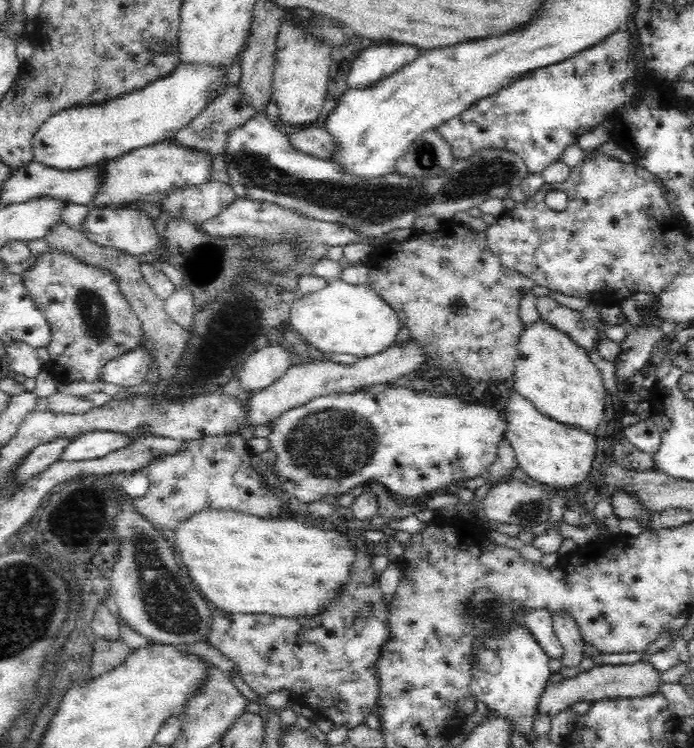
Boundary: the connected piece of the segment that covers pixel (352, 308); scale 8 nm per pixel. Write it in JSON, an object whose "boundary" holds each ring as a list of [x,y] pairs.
{"boundary":[[[335,279],[316,292],[298,294],[291,303],[290,329],[298,332],[316,352],[353,354],[359,359],[374,356],[396,344],[400,330],[396,313],[367,285],[348,284]]]}

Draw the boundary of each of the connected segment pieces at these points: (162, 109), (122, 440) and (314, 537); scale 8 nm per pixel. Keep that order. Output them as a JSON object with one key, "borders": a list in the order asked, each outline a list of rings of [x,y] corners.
{"borders":[[[[181,62],[168,76],[150,81],[150,84],[146,84],[144,88],[114,97],[114,100],[104,104],[74,107],[55,113],[40,125],[32,137],[30,143],[33,160],[43,164],[44,167],[56,168],[59,171],[73,171],[101,164],[124,153],[167,140],[175,132],[190,124],[192,119],[196,119],[196,116],[232,87],[228,80],[228,70],[229,68],[222,64]]],[[[92,431],[76,436],[58,458],[60,463],[78,463],[104,458],[114,451],[131,444],[131,439],[123,433],[112,431]]],[[[209,508],[202,512],[192,514],[188,520],[180,522],[175,526],[174,544],[172,544],[173,552],[178,562],[182,562],[182,569],[188,574],[191,583],[196,586],[201,596],[213,606],[213,610],[224,611],[230,614],[249,614],[249,615],[265,615],[270,617],[304,617],[316,614],[321,608],[338,592],[338,588],[342,584],[346,584],[348,578],[350,563],[353,563],[354,553],[357,550],[355,546],[355,535],[346,531],[338,533],[336,530],[326,530],[311,527],[302,522],[296,522],[298,519],[278,520],[266,519],[253,516],[250,513],[240,513],[236,510],[222,509],[216,510]]]]}

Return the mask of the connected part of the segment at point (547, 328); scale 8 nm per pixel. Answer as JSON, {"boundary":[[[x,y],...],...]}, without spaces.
{"boundary":[[[542,317],[523,326],[517,351],[513,389],[534,403],[544,416],[582,427],[594,435],[605,414],[604,402],[608,392],[588,351],[575,343],[568,333],[559,331]]]}

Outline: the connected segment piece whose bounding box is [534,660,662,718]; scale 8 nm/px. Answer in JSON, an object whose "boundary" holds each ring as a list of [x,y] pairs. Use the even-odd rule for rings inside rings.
{"boundary":[[[640,660],[632,665],[600,665],[588,671],[580,671],[568,676],[562,682],[548,682],[538,697],[534,715],[550,716],[574,708],[578,702],[596,702],[596,700],[624,699],[648,696],[658,693],[655,688],[662,683],[657,670],[654,670],[646,660]]]}

